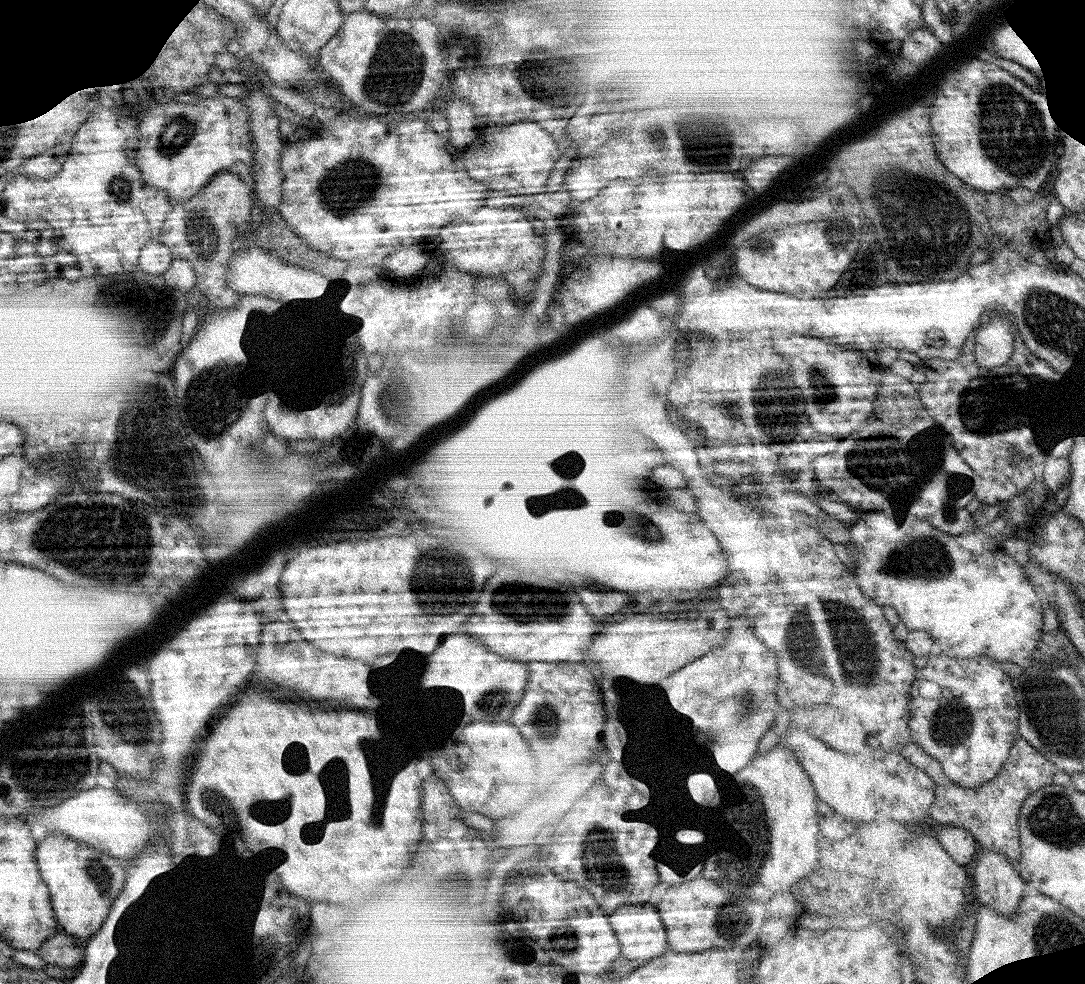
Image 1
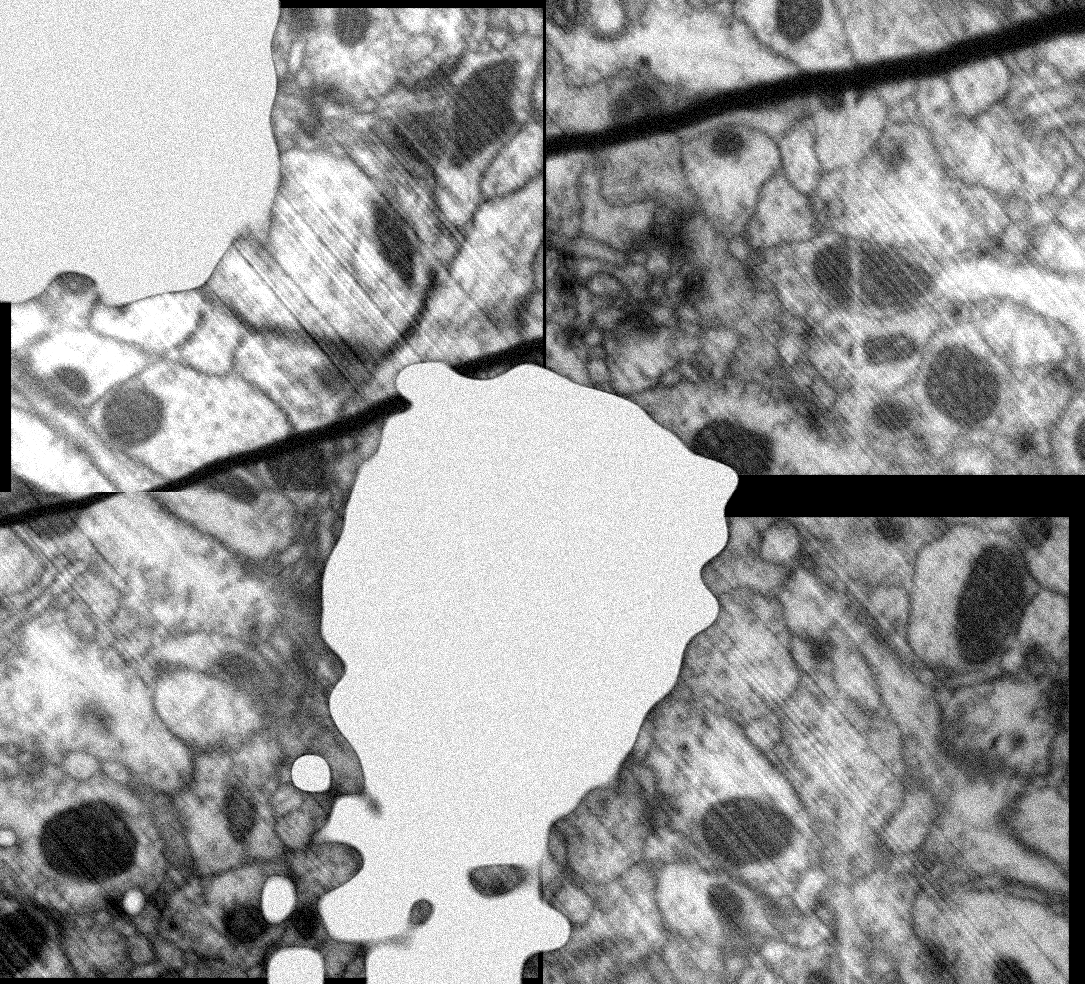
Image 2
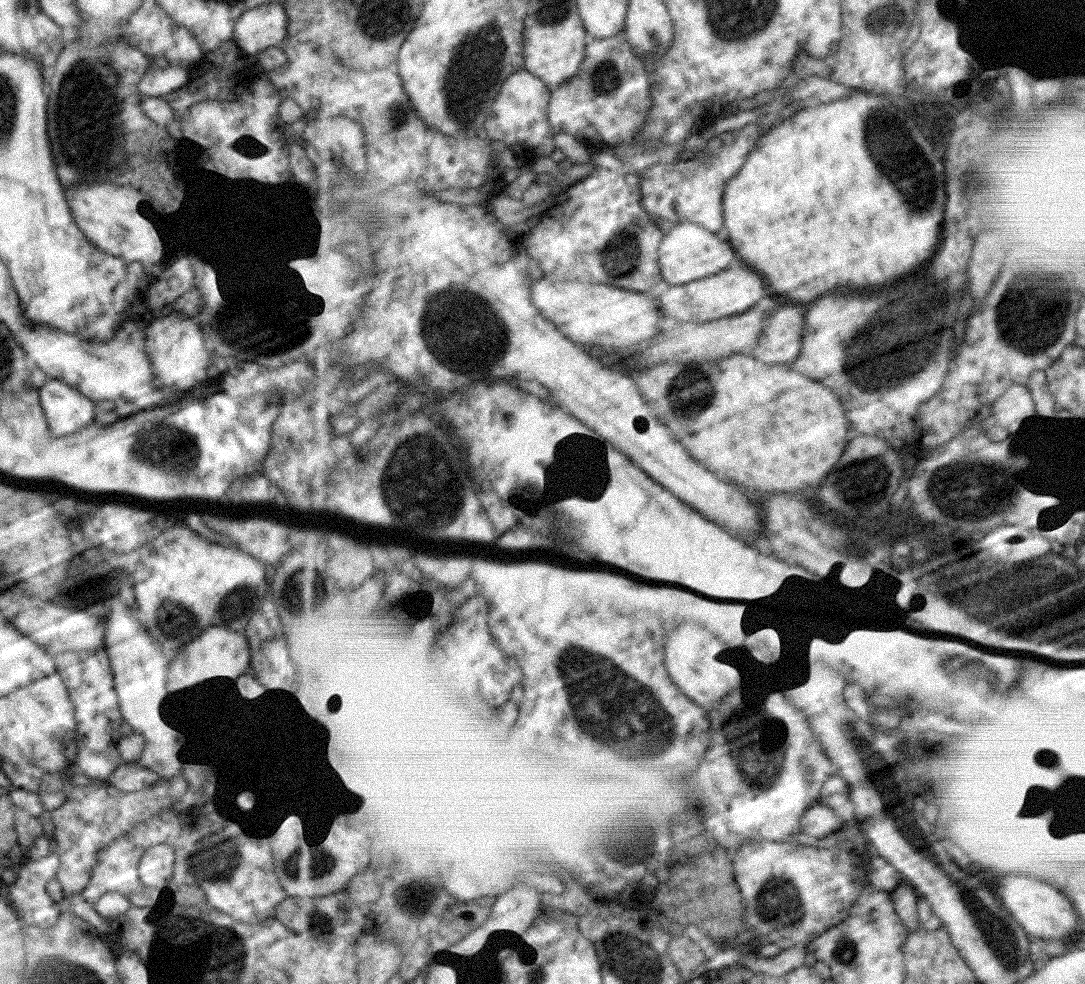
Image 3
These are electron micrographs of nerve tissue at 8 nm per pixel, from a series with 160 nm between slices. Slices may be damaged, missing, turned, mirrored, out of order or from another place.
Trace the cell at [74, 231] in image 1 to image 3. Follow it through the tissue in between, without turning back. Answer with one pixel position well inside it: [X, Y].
[865, 952]

